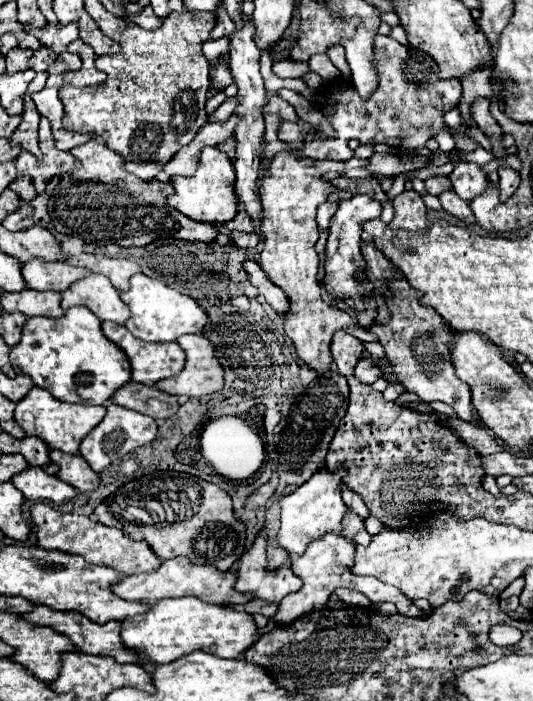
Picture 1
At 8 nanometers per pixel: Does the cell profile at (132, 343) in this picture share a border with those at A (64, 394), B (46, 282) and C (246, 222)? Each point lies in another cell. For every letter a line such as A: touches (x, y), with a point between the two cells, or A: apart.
A: touches (119, 347)
B: apart
C: apart

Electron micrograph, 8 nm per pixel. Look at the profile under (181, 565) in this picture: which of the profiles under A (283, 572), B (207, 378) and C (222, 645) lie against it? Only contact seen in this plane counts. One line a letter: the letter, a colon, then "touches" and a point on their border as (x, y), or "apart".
A: touches (242, 591)
B: apart
C: touches (195, 597)

